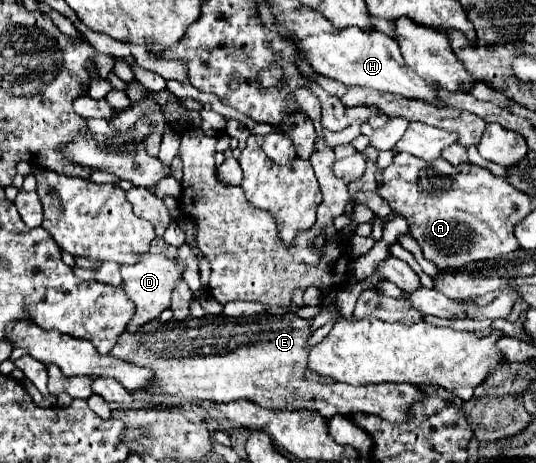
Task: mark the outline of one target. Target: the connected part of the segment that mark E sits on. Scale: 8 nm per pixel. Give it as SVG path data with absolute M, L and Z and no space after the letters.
M294 311L282 315L258 313L230 321L226 321L226 315L190 315L182 323L162 323L156 319L136 333L124 331L110 355L138 367L150 367L150 371L154 371L154 383L146 387L148 393L166 393L210 403L248 399L266 409L310 409L324 417L362 411L392 423L406 421L410 403L422 397L422 391L410 383L378 383L370 389L338 381L330 385L310 381L306 377L310 335L312 329L306 319Z

